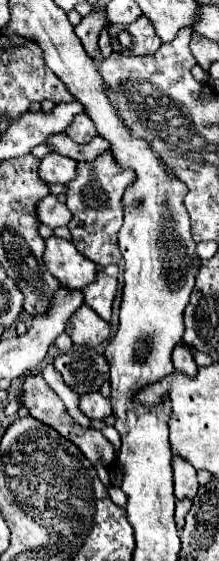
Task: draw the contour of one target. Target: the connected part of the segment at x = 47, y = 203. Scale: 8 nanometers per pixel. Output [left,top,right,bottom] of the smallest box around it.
[36,196,72,228]

